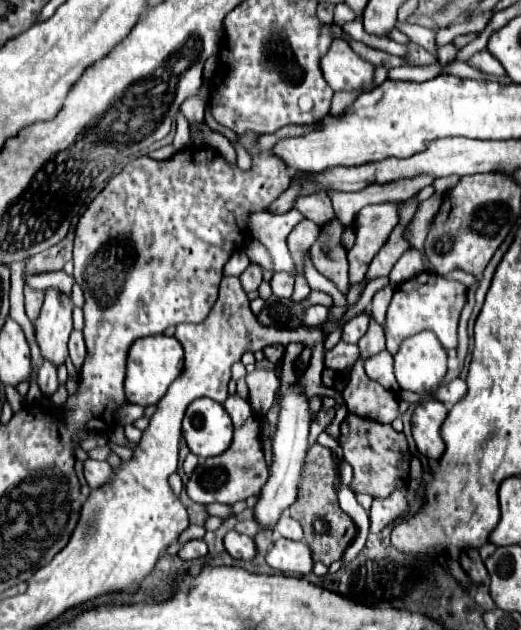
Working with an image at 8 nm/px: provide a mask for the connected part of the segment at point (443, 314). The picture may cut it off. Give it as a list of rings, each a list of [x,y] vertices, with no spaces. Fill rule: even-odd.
[[[423,271],[413,279],[397,285],[391,305],[387,309],[387,323],[385,323],[385,337],[387,337],[387,351],[395,355],[403,343],[403,339],[421,333],[433,331],[445,349],[457,347],[457,323],[461,309],[467,301],[467,287],[461,281],[445,279],[439,273]]]

